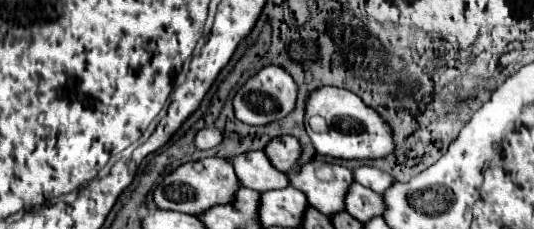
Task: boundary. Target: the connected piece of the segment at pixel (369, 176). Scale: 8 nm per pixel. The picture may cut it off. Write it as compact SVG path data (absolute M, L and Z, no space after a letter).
M360 167L360 169L354 169L354 177L356 177L356 181L358 181L360 185L364 185L364 187L368 187L368 189L380 193L380 195L382 195L388 187L392 187L392 185L396 183L388 173L380 171L380 169L376 169L376 167Z

